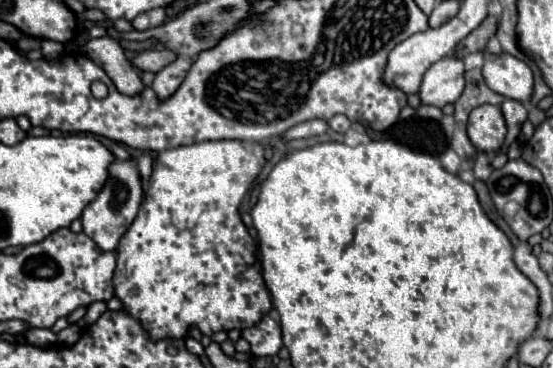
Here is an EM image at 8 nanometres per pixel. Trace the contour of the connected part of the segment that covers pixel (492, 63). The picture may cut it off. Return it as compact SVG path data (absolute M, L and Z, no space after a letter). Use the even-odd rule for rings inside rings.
M509 53L485 55L483 77L485 77L485 83L495 93L507 99L517 99L523 103L531 99L533 73L523 61L519 61L517 57L511 57Z

